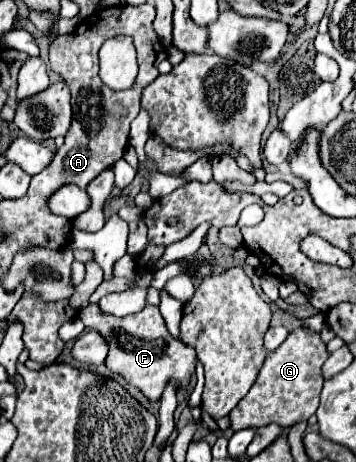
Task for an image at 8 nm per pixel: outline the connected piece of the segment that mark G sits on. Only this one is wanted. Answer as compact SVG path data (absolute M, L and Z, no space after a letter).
M296 327L276 351L270 351L266 355L252 389L228 415L230 429L240 431L246 427L264 427L270 423L290 427L310 419L320 403L320 391L322 391L320 369L326 359L328 349L326 343L320 339L320 333L308 327Z

